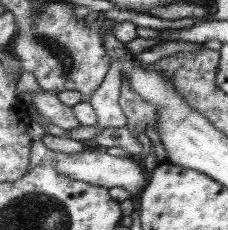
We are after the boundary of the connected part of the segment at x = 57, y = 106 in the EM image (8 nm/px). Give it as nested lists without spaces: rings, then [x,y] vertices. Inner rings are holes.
[[[37,92],[35,96],[31,96],[31,101],[31,105],[34,105],[40,115],[47,119],[49,123],[57,125],[65,131],[81,126],[73,115],[72,109],[61,103],[57,95]]]

